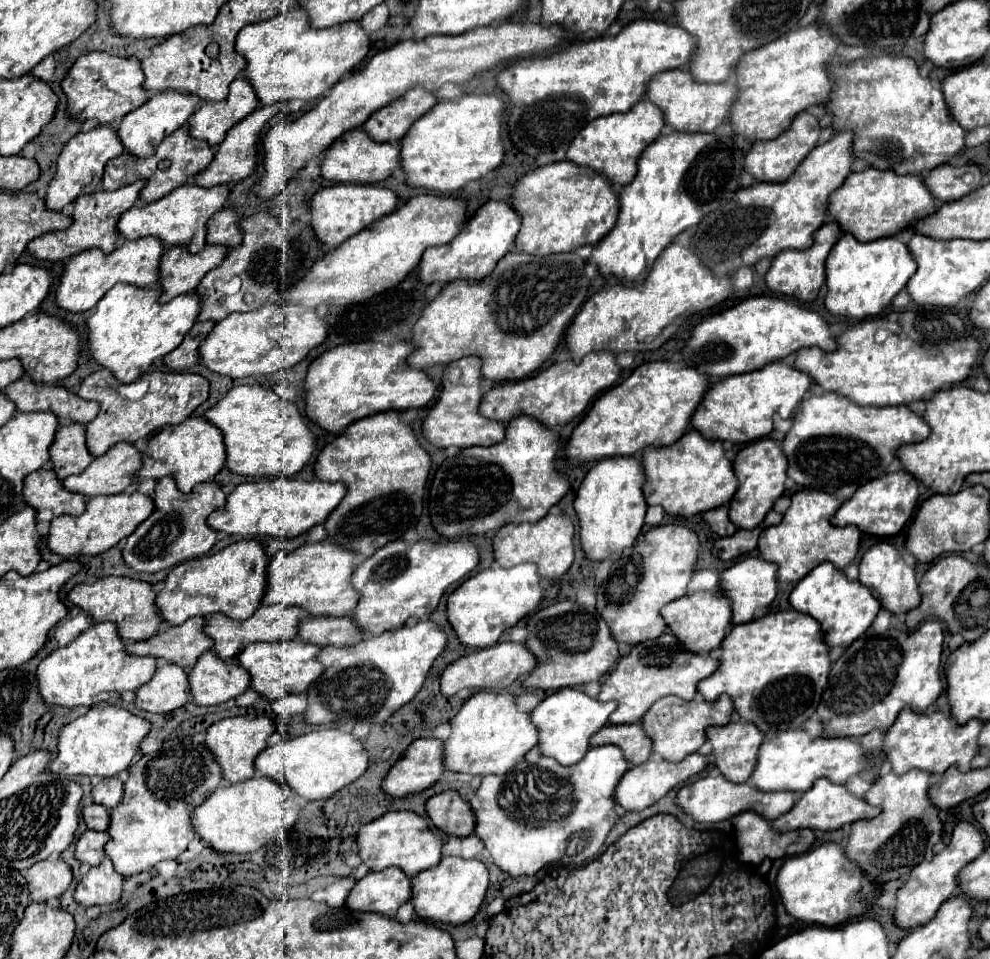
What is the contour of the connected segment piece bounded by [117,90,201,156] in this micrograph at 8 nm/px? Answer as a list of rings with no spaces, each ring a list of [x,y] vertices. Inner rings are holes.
[[[179,90],[155,92],[145,102],[145,106],[139,106],[137,110],[133,110],[123,118],[123,122],[117,126],[119,138],[125,144],[127,152],[135,156],[149,156],[151,148],[157,146],[157,142],[161,142],[171,132],[181,128],[187,122],[187,118],[191,118],[193,110],[197,110],[199,106],[201,106],[201,98],[193,98],[193,94],[181,94]]]

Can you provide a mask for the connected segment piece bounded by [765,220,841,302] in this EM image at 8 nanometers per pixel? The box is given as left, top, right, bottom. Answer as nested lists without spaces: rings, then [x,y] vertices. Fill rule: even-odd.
[[[825,222],[813,236],[813,246],[807,250],[783,250],[773,258],[773,264],[765,276],[765,282],[769,286],[771,292],[779,292],[779,294],[787,294],[787,296],[795,296],[799,302],[811,302],[817,298],[819,288],[825,282],[825,260],[831,252],[831,248],[835,246],[837,238],[841,234],[841,228],[837,222]]]

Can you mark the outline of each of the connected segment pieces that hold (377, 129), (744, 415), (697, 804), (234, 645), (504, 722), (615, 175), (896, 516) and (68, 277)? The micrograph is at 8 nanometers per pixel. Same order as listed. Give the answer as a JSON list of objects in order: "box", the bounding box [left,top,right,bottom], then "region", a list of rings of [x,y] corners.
[{"box":[363,88,437,142],"region":[[[423,88],[407,90],[389,106],[373,112],[363,124],[363,130],[377,142],[401,142],[409,128],[435,104],[437,98],[431,92]]]},{"box":[691,360,813,444],"region":[[[785,360],[771,362],[755,372],[723,378],[711,384],[705,400],[693,414],[691,426],[707,438],[721,438],[723,442],[729,440],[735,444],[747,444],[765,438],[773,430],[775,416],[785,420],[793,416],[793,410],[801,404],[811,384],[813,380],[809,374],[797,370]]]},{"box":[677,774,795,822],"region":[[[719,774],[719,776],[705,776],[705,778],[699,778],[695,782],[685,784],[677,794],[677,804],[687,814],[691,814],[695,822],[721,822],[721,820],[729,820],[729,818],[737,816],[739,812],[745,812],[745,810],[757,810],[767,820],[775,820],[793,808],[795,794],[789,790],[763,792],[763,790],[757,790],[755,786],[751,786],[747,782],[735,784],[735,782],[731,782]]]},{"box":[205,604,305,660],"region":[[[267,604],[259,606],[255,614],[247,620],[233,620],[225,614],[213,614],[207,620],[205,632],[215,640],[215,652],[223,660],[237,660],[237,654],[251,644],[251,642],[275,642],[275,640],[293,640],[299,632],[299,622],[305,616],[305,610],[299,606],[285,606],[285,604]]]},{"box":[445,692,537,774],"region":[[[475,692],[451,720],[451,736],[445,742],[447,770],[467,774],[505,774],[511,766],[523,758],[533,746],[537,746],[537,728],[533,726],[529,712],[521,712],[515,698],[509,692]]]},{"box":[567,100,665,184],"region":[[[639,100],[625,114],[609,114],[609,116],[601,116],[589,122],[573,138],[567,150],[567,160],[571,160],[577,166],[589,166],[601,172],[613,184],[629,184],[637,174],[639,156],[661,134],[663,126],[665,126],[665,118],[663,118],[661,108],[649,100]]]},{"box":[831,470,919,536],"region":[[[905,470],[885,474],[877,480],[863,484],[849,502],[845,502],[837,514],[831,518],[835,526],[855,524],[859,530],[875,536],[895,536],[899,534],[911,520],[919,502],[919,480]]]},{"box":[55,238,165,312],"region":[[[141,238],[141,240],[125,240],[111,254],[101,254],[101,250],[85,250],[71,258],[65,266],[61,282],[55,292],[55,300],[61,308],[69,312],[85,312],[97,306],[101,294],[107,294],[117,282],[135,284],[135,286],[155,286],[157,284],[157,262],[161,262],[161,254],[165,246],[159,238]]]}]

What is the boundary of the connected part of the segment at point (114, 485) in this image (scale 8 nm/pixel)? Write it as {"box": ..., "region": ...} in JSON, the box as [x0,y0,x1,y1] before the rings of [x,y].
{"box":[63,442,141,496],"region":[[[119,442],[103,456],[95,458],[87,470],[63,480],[63,486],[85,496],[119,494],[133,484],[133,474],[141,468],[141,450],[131,442]]]}

